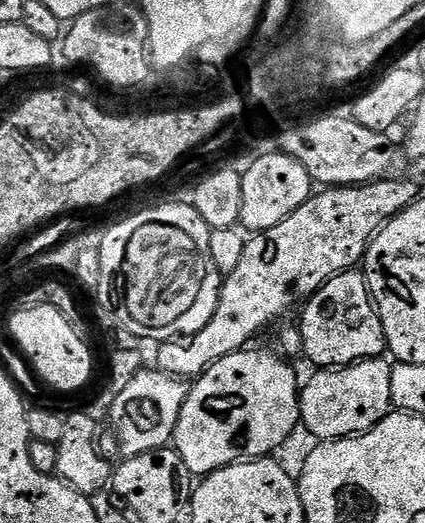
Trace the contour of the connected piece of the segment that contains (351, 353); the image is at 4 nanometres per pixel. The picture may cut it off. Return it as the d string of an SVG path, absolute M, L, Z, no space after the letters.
M362 271L338 272L315 291L314 296L302 305L301 311L303 322L297 326L303 336L301 352L316 364L316 369L346 368L361 360L382 357L388 351L383 323Z

